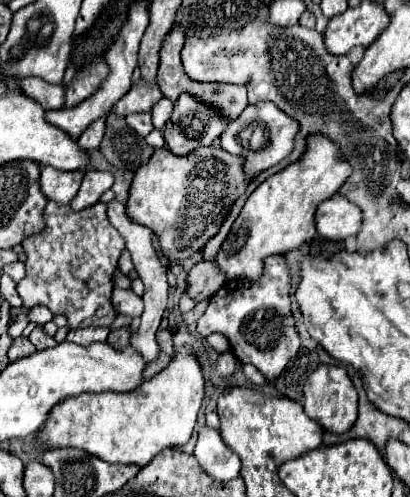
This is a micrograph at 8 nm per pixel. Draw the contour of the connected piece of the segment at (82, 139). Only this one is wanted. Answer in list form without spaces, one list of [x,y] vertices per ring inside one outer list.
[[[99,117],[91,123],[91,127],[87,127],[81,135],[79,135],[79,145],[83,149],[97,149],[101,139],[103,139],[103,131],[105,131],[105,117]]]

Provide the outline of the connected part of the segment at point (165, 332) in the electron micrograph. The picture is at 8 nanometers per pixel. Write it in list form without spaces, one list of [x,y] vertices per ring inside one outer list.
[[[159,329],[157,331],[157,343],[167,355],[173,355],[173,335],[171,335],[169,329]]]

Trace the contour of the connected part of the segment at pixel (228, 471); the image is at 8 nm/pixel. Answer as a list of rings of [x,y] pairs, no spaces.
[[[207,425],[199,429],[193,455],[215,481],[231,481],[239,477],[239,457],[223,443],[217,429]]]

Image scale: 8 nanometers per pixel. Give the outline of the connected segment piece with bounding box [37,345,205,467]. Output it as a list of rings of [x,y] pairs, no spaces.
[[[193,347],[177,349],[171,363],[133,393],[99,393],[69,397],[59,403],[37,439],[47,449],[77,447],[107,463],[147,467],[163,449],[181,447],[189,441],[203,401],[205,379]]]

